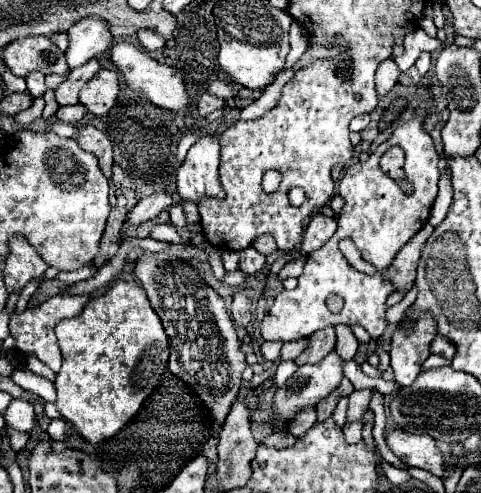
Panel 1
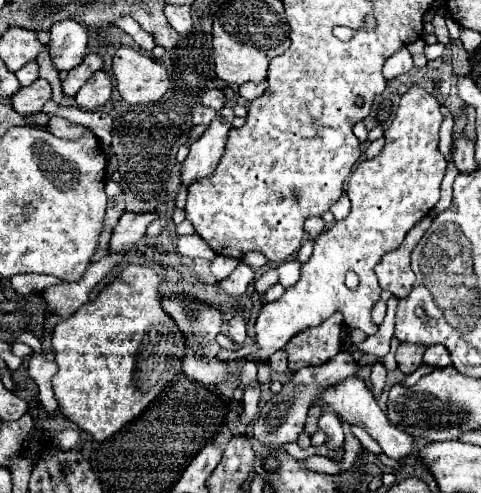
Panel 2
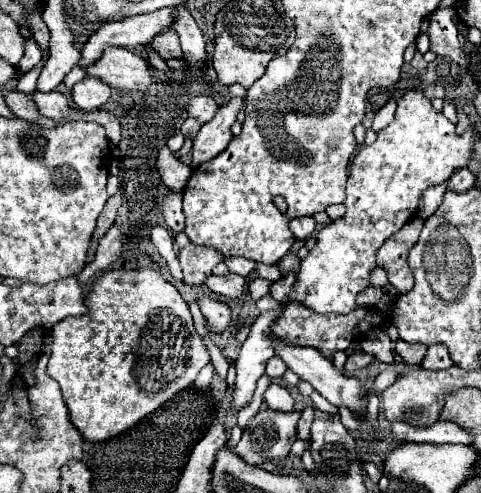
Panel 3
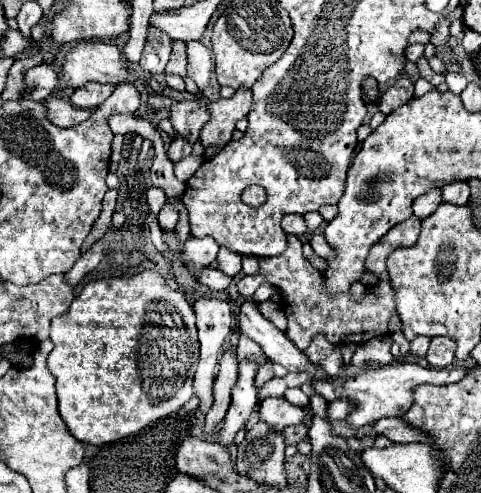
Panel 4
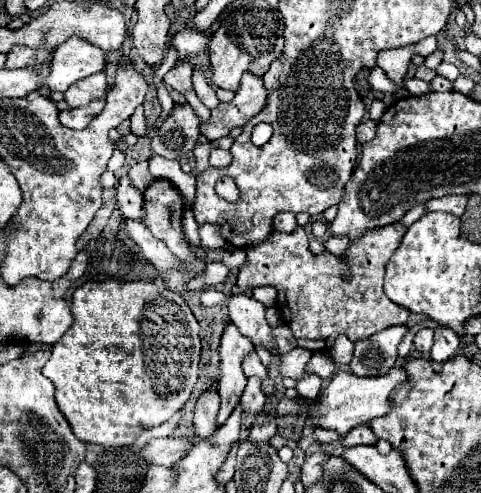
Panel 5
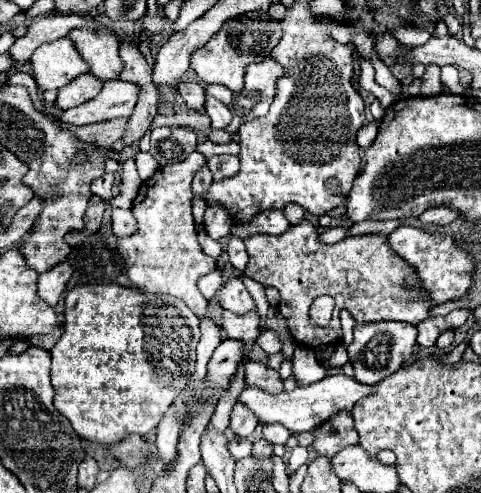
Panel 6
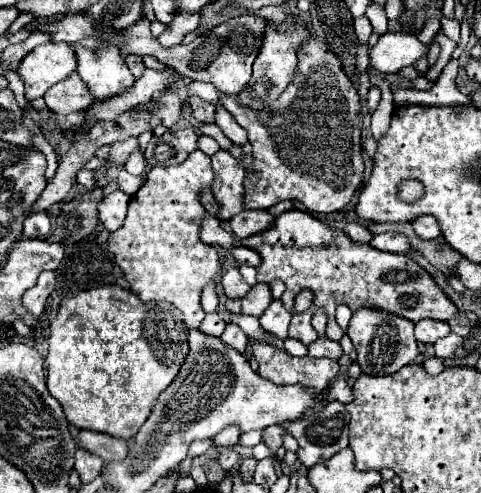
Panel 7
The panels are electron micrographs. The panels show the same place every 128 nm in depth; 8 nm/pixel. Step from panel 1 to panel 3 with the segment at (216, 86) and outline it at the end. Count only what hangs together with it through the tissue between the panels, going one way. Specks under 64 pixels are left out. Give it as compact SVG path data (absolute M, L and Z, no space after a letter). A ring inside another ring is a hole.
M196 96L196 98L192 98L192 102L188 106L188 116L200 120L200 124L206 124L212 120L216 110L218 110L218 104L210 96Z

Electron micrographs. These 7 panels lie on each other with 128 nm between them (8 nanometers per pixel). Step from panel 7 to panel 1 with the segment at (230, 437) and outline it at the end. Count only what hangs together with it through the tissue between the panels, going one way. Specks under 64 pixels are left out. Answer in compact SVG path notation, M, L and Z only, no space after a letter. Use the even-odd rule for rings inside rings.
M298 340L296 344L284 344L280 350L280 360L294 360L304 350L304 340Z

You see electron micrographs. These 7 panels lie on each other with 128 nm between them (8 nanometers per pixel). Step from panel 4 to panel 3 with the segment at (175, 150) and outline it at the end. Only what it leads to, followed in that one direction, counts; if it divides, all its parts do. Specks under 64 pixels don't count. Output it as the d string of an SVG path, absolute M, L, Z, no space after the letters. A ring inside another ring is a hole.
M188 118L188 120L182 124L182 128L180 128L182 136L184 136L184 138L190 138L190 140L196 138L198 130L200 130L200 122L198 122L198 120L192 120L192 118Z

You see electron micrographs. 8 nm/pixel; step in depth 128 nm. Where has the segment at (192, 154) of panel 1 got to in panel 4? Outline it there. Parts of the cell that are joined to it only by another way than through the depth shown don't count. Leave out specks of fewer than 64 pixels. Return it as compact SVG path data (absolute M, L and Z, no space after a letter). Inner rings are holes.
M240 88L230 100L208 100L206 96L200 96L200 104L206 106L210 120L204 124L200 132L200 142L204 148L208 146L226 146L232 138L234 126L240 118L248 116L252 106L252 90Z

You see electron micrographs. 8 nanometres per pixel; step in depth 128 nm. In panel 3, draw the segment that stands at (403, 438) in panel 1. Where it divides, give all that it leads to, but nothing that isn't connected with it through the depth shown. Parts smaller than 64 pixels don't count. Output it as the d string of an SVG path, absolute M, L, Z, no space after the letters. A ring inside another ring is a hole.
M270 336L270 342L274 346L274 354L280 356L284 360L284 364L300 378L306 380L314 386L314 390L318 390L332 406L346 406L348 410L360 410L362 408L362 396L366 394L360 386L360 382L356 378L348 378L342 372L338 372L332 362L316 348L296 348L292 344L286 344L284 340L280 340L278 336Z

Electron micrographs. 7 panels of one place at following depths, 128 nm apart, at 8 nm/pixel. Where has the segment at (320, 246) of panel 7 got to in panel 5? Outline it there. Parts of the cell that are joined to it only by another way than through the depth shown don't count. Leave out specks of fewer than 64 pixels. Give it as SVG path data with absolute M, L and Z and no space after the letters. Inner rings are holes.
M400 222L372 228L348 244L344 258L330 252L312 254L308 234L302 226L296 226L296 232L290 234L272 232L268 240L246 248L246 264L240 268L238 286L240 290L274 286L282 322L292 330L300 348L312 352L330 350L342 332L346 332L352 342L364 340L388 326L406 324L412 314L394 304L384 292L384 268L404 232L406 226Z

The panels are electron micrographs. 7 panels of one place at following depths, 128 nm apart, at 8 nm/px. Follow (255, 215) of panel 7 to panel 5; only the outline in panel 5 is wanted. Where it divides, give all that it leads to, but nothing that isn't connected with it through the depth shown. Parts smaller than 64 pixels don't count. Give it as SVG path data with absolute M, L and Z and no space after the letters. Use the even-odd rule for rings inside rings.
M278 212L272 220L272 226L276 232L292 232L296 228L294 212Z

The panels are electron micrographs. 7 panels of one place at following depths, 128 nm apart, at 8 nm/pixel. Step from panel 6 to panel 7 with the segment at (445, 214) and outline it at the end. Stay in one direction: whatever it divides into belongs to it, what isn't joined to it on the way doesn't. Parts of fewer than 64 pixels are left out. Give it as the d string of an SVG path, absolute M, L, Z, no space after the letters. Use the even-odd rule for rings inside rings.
M418 216L412 222L412 226L414 226L414 232L424 240L434 240L440 234L438 224L436 224L436 220L432 220L432 216Z

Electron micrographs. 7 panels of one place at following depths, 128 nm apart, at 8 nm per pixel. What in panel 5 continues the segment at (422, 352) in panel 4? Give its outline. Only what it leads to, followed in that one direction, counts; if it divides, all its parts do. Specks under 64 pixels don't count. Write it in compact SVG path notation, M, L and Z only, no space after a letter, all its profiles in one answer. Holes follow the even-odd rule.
M420 328L414 336L414 346L416 350L420 352L430 352L432 348L432 336L434 336L434 330L432 328Z

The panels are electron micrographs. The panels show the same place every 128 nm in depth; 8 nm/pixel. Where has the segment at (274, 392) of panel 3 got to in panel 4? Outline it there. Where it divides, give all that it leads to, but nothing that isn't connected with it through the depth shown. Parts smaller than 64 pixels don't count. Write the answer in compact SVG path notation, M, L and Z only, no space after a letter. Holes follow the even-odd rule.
M284 396L266 398L260 402L260 420L270 424L274 430L284 430L290 424L302 424L310 418L304 408L292 406Z

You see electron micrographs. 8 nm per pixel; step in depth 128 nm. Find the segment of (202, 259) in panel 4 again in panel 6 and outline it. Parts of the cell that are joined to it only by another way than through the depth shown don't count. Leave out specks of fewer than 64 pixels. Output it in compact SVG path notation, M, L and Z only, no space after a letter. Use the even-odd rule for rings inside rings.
M208 204L204 224L206 224L206 234L210 238L220 240L220 238L228 236L230 226L232 226L232 218L230 218L228 208L222 206L222 204Z

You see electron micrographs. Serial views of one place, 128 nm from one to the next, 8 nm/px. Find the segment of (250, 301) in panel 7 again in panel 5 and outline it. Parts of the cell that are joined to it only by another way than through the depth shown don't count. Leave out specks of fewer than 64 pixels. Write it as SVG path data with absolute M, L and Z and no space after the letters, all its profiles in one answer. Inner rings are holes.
M226 322L220 338L220 412L218 424L224 424L226 418L234 412L240 402L240 396L246 388L246 376L242 372L244 358L254 350L250 338L246 338L232 322Z

